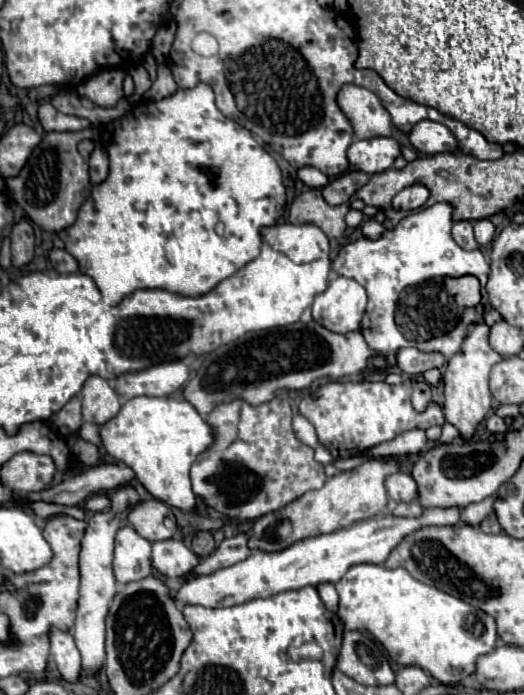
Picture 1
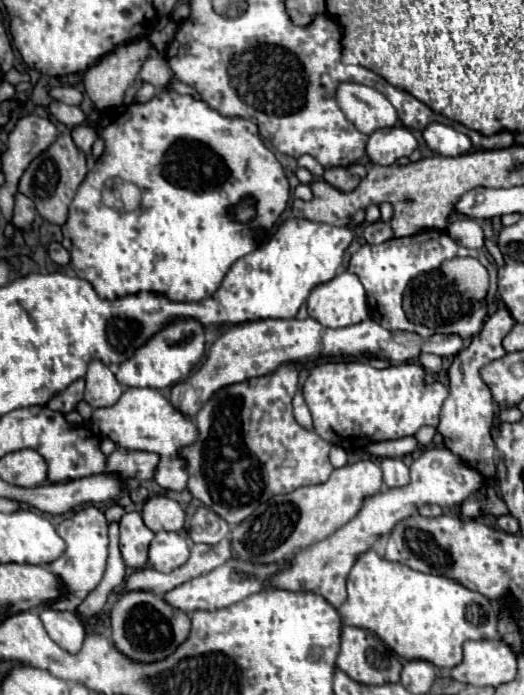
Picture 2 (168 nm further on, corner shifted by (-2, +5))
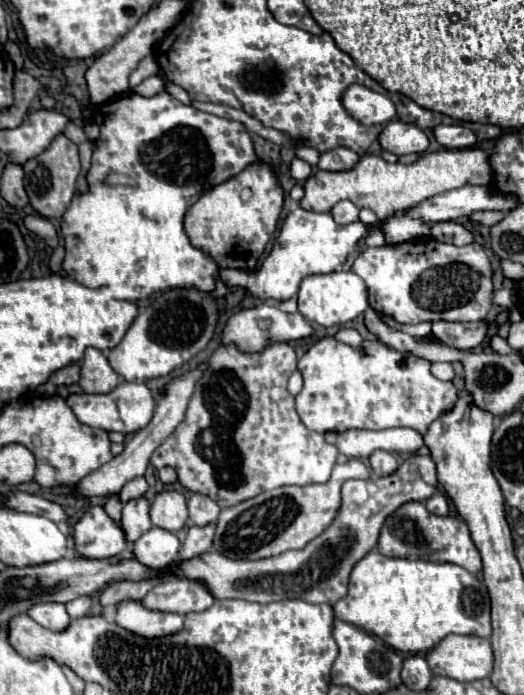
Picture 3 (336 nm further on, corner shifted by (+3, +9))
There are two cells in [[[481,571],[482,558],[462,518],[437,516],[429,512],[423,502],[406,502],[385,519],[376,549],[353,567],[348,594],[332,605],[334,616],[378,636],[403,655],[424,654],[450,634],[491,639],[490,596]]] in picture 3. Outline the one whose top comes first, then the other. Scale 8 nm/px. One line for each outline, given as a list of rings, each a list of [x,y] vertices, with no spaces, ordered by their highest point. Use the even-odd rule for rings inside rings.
[[[406,502],[385,519],[376,550],[387,557],[458,564],[473,574],[482,571],[482,558],[465,521],[458,515],[432,514],[423,502]]]
[[[374,549],[359,560],[351,571],[348,594],[332,605],[334,616],[343,622],[378,636],[403,655],[424,654],[450,634],[491,639],[490,596],[481,574],[473,574],[458,564],[410,560],[384,556]]]

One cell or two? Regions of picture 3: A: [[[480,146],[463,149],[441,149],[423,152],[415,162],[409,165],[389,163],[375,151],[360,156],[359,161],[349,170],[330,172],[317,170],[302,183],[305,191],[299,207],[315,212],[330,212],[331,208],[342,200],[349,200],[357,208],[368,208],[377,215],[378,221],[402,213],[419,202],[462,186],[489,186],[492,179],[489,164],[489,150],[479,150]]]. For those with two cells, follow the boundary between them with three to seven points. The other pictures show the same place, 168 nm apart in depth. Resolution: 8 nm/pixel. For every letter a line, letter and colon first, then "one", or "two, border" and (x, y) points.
A: one

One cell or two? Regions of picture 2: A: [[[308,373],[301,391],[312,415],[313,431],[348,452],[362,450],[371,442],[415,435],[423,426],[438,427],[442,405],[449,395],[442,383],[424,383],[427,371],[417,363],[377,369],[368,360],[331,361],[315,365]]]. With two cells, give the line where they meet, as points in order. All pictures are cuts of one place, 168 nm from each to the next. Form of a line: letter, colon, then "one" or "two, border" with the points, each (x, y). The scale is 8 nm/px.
A: one

